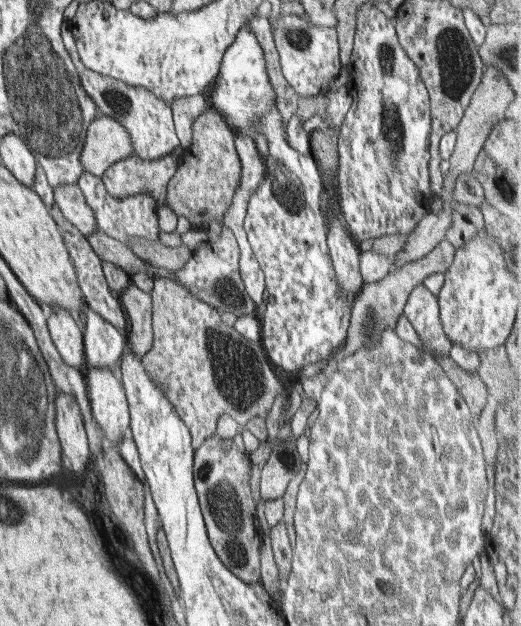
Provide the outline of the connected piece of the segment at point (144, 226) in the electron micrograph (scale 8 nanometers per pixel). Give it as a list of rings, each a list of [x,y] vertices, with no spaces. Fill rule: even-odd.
[[[85,171],[76,184],[82,190],[86,204],[94,212],[94,220],[96,220],[99,230],[106,233],[110,238],[115,238],[116,241],[124,244],[128,243],[128,238],[131,238],[131,236],[146,238],[146,241],[152,241],[152,243],[159,242],[158,230],[160,230],[160,227],[157,216],[158,209],[154,204],[154,198],[150,198],[150,194],[113,198],[108,194],[103,182],[100,182],[89,172]]]

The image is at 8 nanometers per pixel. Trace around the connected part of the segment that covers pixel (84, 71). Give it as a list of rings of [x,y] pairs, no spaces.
[[[64,25],[61,29],[63,45],[68,51],[71,61],[79,74],[82,88],[89,94],[99,110],[99,115],[109,116],[116,122],[120,122],[130,135],[133,154],[140,158],[156,160],[173,151],[179,144],[179,138],[175,131],[173,112],[171,106],[158,98],[154,93],[143,86],[133,87],[121,80],[98,74],[83,65],[80,60],[74,35]]]

